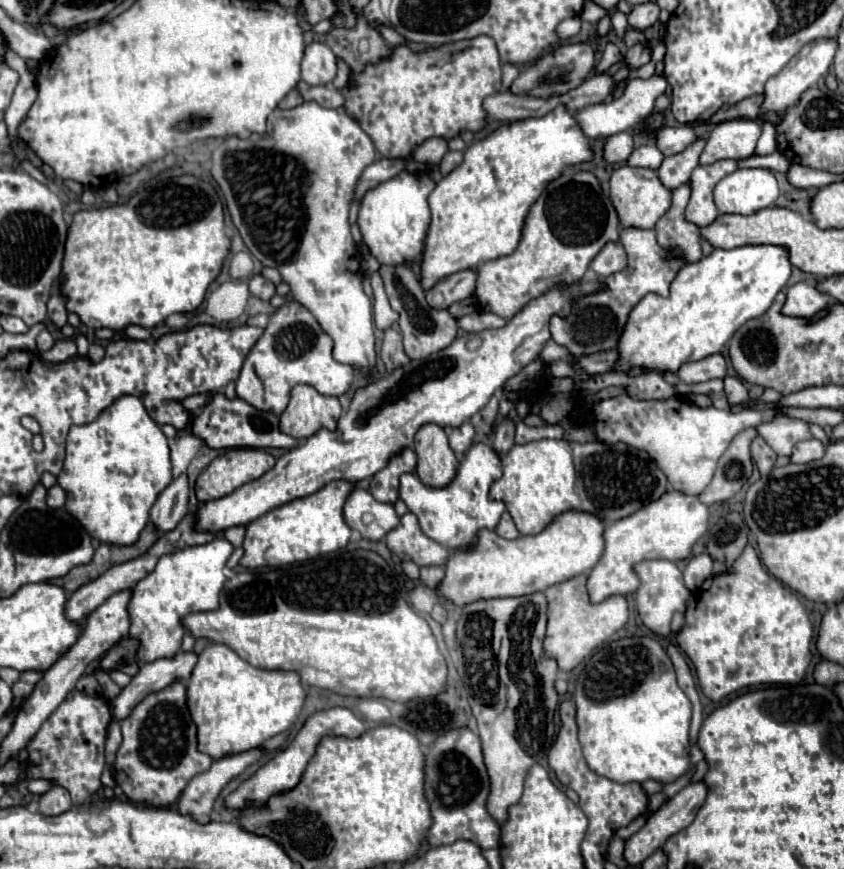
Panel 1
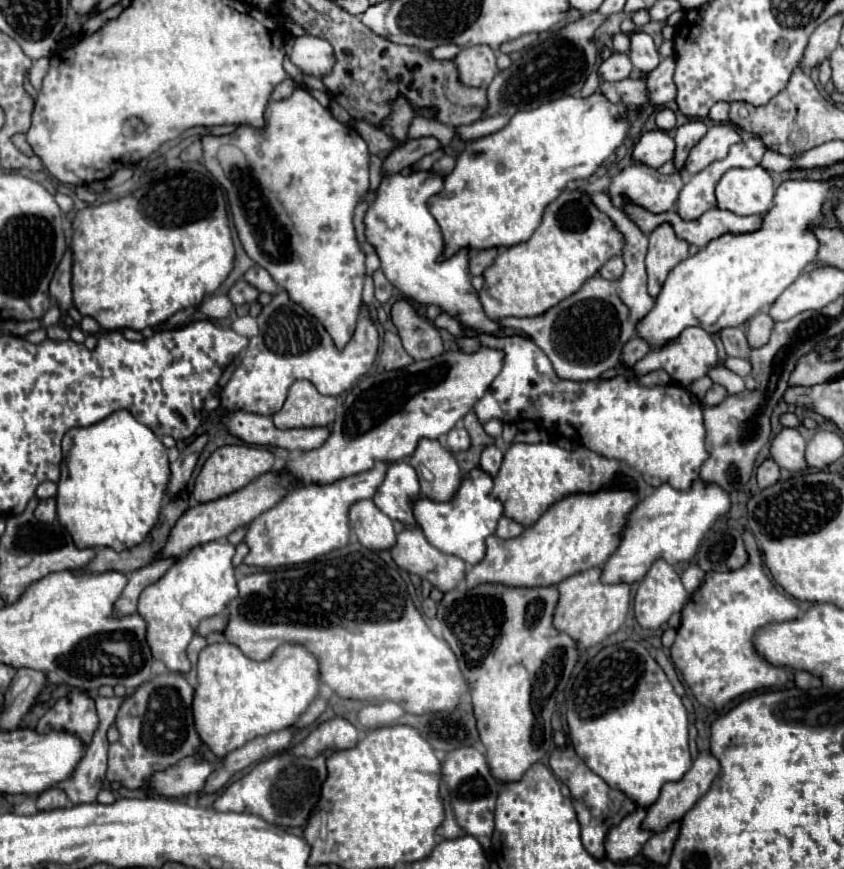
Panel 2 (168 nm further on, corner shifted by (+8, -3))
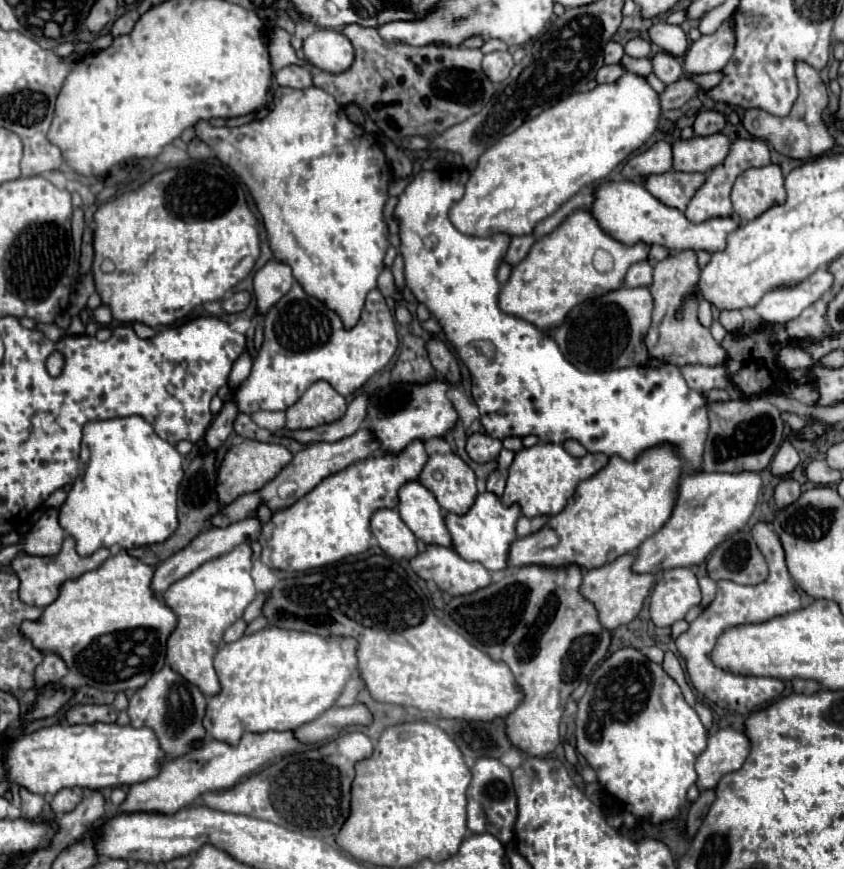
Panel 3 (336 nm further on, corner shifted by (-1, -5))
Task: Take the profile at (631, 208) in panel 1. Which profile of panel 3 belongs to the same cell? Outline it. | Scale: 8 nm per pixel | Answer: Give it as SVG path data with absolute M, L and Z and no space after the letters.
M667 171L661 175L649 175L645 181L645 189L653 197L657 197L661 203L665 203L667 207L685 211L689 199L701 187L703 181L705 181L705 175L701 175L701 173Z

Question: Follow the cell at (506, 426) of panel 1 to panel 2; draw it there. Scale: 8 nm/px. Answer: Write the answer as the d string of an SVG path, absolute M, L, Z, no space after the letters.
M490 445L482 451L482 461L480 461L480 469L484 473L488 473L490 477L494 477L500 469L500 463L502 463L502 451L496 447L496 445Z

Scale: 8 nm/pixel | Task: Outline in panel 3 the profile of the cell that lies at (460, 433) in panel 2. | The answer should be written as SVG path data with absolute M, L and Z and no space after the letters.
M473 433L467 439L467 455L477 463L497 459L501 447L503 445L501 445L499 439L493 439L493 437L485 435L485 433Z

